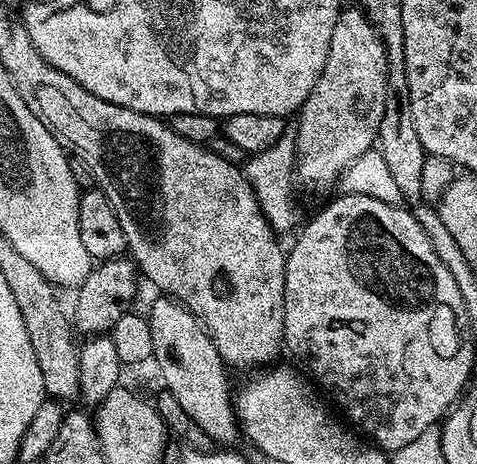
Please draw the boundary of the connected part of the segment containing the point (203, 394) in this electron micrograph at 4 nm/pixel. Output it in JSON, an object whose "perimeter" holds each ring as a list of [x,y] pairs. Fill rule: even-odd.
{"perimeter":[[[157,297],[157,300],[150,305],[149,311],[147,310],[147,318],[151,325],[152,362],[157,363],[157,371],[165,382],[164,390],[172,393],[175,401],[179,401],[183,413],[187,413],[187,417],[191,417],[191,421],[195,421],[195,425],[199,425],[199,429],[203,429],[207,437],[211,437],[221,445],[233,445],[237,435],[239,439],[239,427],[235,399],[231,391],[229,395],[229,379],[225,376],[227,364],[221,358],[219,349],[215,349],[211,337],[205,331],[205,326],[183,304],[168,297]]]}

